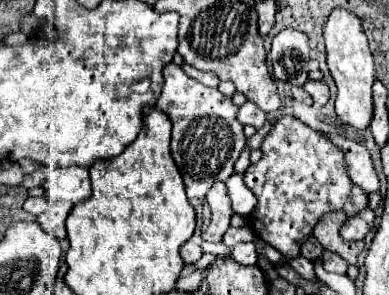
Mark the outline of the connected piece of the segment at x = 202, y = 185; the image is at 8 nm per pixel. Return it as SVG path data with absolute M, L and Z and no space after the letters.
M169 63L163 69L165 85L155 103L155 107L173 123L171 137L171 155L175 165L179 167L189 199L205 199L207 191L215 181L227 181L233 173L233 165L239 159L247 139L243 133L243 125L237 121L239 107L225 97L215 87L205 87L203 83L185 75L185 71Z

